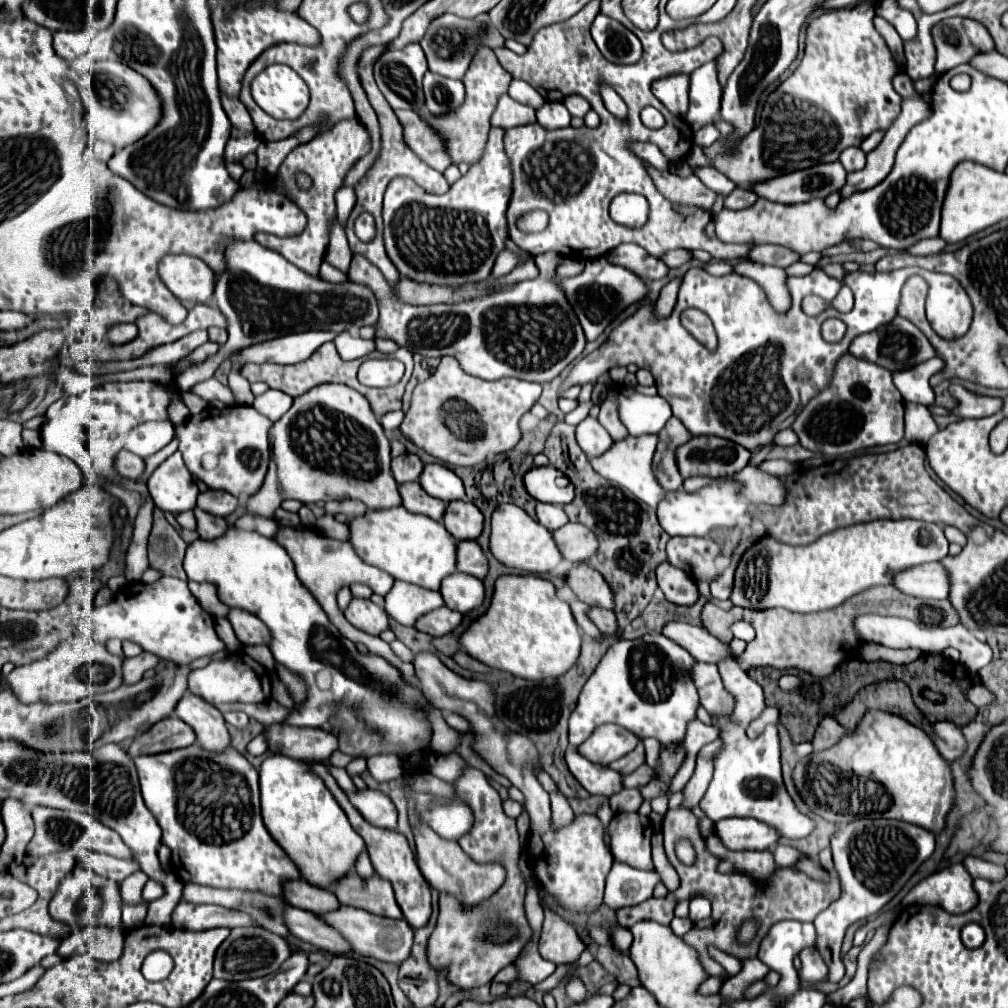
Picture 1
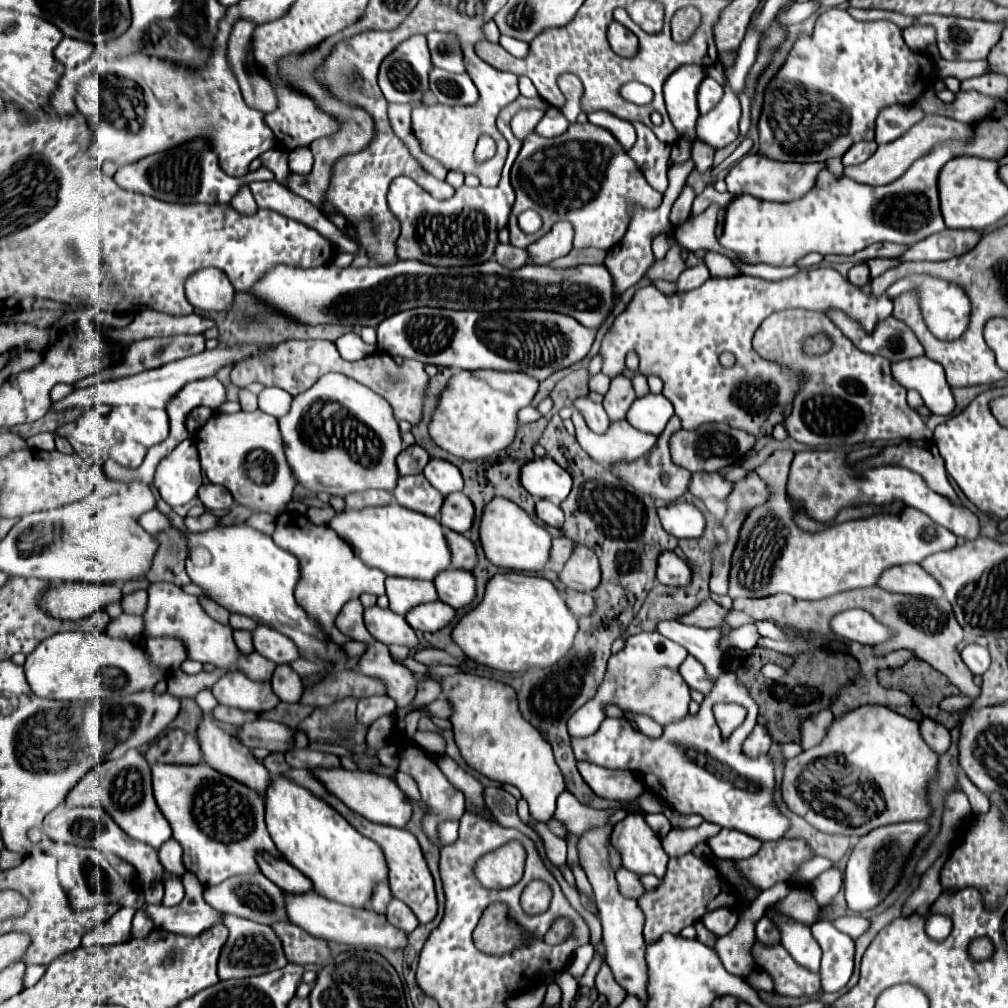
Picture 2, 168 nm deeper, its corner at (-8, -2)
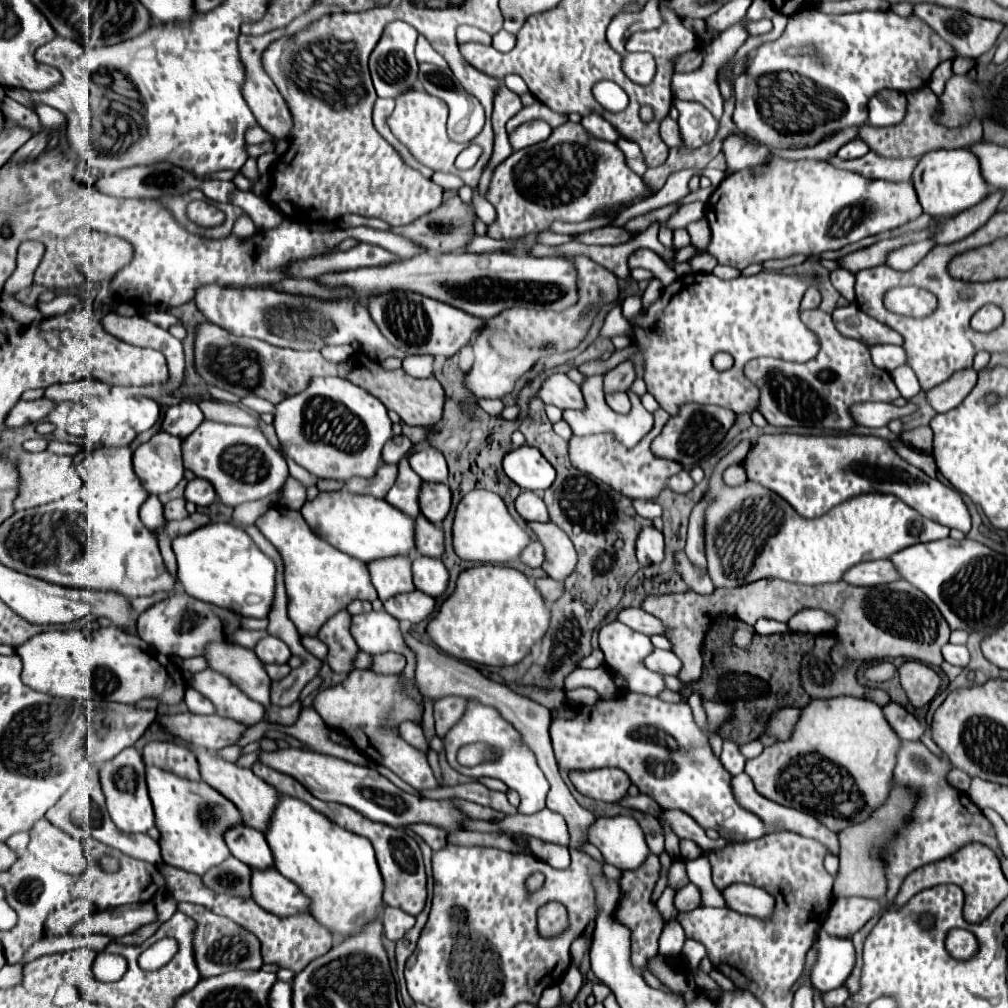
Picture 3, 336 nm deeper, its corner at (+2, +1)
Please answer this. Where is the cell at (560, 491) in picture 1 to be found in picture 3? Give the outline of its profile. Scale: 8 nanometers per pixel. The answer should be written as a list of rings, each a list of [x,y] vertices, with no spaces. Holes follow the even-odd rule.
[[[535,447],[513,449],[503,459],[503,469],[507,477],[525,491],[541,493],[549,489],[555,481],[555,469]]]

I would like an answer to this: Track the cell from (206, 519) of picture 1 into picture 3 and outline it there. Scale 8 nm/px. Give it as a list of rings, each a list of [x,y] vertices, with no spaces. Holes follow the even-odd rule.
[[[173,499],[165,505],[165,519],[167,521],[181,521],[185,519],[189,513],[185,509],[185,499]]]

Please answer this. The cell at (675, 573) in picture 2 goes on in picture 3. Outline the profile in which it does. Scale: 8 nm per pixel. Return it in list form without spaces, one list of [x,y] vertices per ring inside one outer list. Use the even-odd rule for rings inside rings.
[[[645,527],[641,531],[641,537],[637,539],[637,559],[641,567],[647,565],[657,565],[665,557],[665,543],[663,543],[663,533],[659,533],[655,527]]]

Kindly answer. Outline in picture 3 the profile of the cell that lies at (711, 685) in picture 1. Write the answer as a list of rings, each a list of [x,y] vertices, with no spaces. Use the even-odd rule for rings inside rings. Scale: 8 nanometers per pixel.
[[[655,649],[653,657],[647,659],[647,667],[653,671],[661,671],[663,675],[679,675],[681,671],[681,659],[673,651]]]

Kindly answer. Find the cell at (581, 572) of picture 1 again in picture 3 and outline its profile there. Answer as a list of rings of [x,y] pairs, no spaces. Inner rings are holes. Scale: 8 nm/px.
[[[529,523],[529,527],[537,533],[539,541],[545,547],[543,571],[551,579],[557,579],[557,581],[567,579],[575,571],[577,559],[579,559],[567,533],[553,523]]]

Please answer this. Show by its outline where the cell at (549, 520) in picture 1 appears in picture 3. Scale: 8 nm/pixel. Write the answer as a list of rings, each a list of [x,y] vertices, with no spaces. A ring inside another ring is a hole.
[[[523,491],[515,501],[515,509],[525,521],[539,521],[539,523],[549,521],[549,513],[543,499],[533,491]]]

